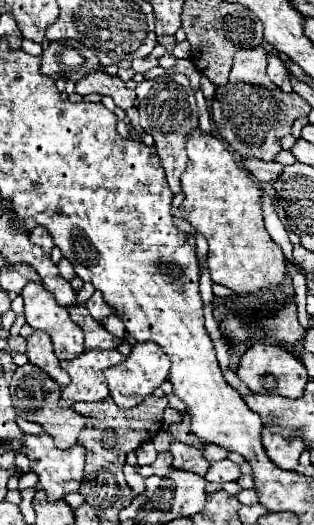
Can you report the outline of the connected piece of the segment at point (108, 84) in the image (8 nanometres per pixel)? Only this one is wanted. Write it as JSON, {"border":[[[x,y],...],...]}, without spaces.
{"border":[[[102,70],[90,72],[80,82],[76,82],[76,92],[82,94],[82,96],[92,94],[92,92],[98,92],[102,96],[110,96],[116,102],[116,106],[120,106],[122,110],[132,108],[134,102],[136,102],[134,90],[128,90],[126,84],[118,76],[110,76]]]}

